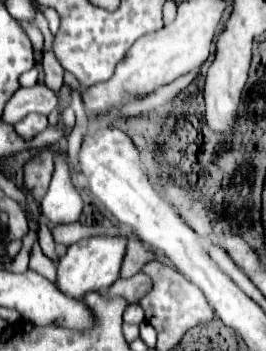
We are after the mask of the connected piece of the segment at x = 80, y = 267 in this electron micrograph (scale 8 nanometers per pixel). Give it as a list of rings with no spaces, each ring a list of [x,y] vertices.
[[[90,237],[68,247],[66,255],[58,259],[56,285],[58,289],[74,299],[82,299],[86,293],[106,293],[106,289],[120,277],[122,255],[126,251],[128,237]]]

